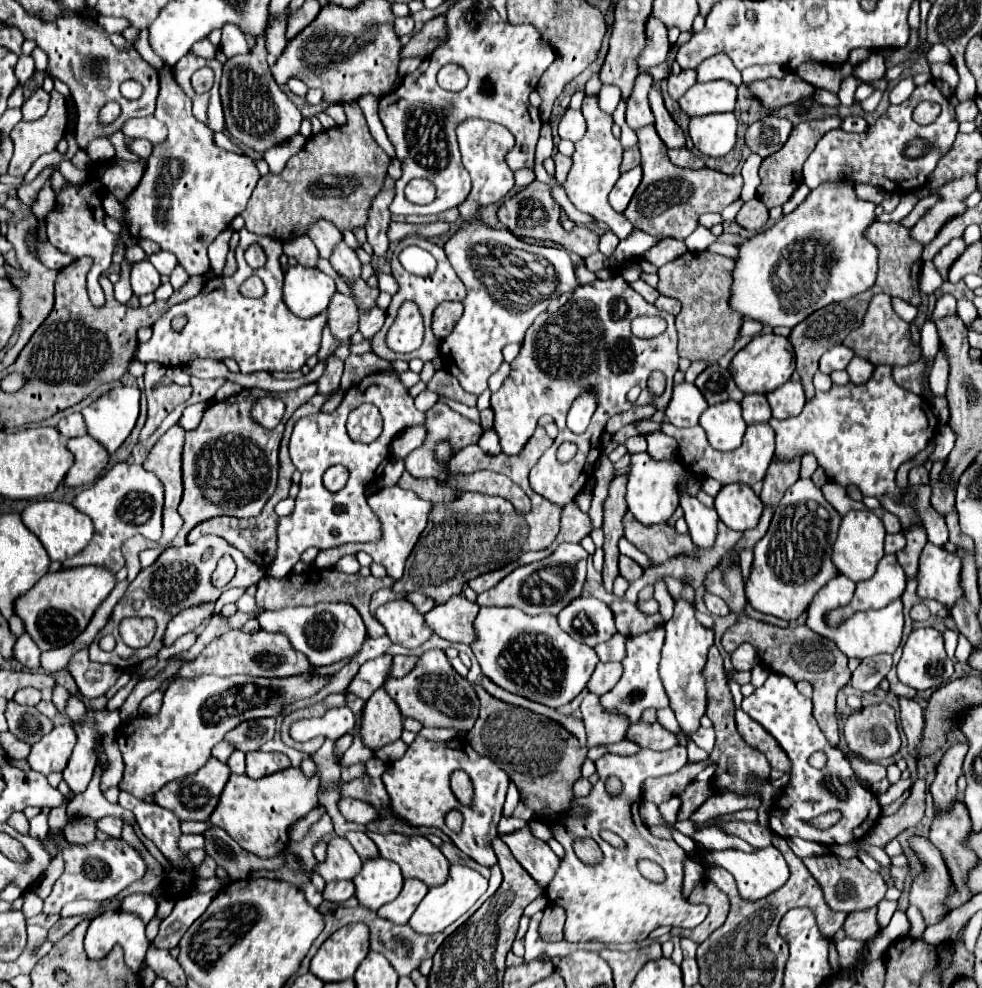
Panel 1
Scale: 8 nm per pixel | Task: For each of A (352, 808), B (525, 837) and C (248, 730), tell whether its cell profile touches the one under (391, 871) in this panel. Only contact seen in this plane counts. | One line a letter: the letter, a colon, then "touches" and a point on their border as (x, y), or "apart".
A: apart
B: apart
C: apart

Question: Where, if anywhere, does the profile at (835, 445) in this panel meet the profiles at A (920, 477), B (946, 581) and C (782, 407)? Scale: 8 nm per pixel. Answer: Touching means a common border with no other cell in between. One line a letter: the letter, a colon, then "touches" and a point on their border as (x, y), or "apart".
A: touches (918, 484)
B: touches (935, 544)
C: touches (792, 416)

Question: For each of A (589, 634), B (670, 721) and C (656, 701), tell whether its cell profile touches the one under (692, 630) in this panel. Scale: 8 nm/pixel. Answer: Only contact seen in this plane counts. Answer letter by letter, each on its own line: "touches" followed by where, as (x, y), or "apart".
A: apart
B: touches (676, 719)
C: touches (658, 667)

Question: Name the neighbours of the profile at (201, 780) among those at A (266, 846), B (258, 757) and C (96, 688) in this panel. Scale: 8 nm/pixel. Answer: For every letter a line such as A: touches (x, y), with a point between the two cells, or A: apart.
A: touches (219, 797)
B: apart
C: apart

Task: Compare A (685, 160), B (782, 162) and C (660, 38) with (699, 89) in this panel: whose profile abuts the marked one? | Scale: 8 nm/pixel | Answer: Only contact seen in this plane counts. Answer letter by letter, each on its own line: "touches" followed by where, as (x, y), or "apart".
A: apart
B: apart
C: apart

